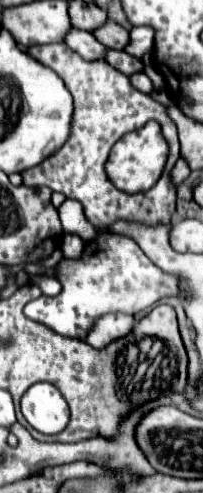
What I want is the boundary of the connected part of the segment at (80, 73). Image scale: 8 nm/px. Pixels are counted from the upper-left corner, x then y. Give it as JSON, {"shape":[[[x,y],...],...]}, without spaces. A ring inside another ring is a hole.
{"shape":[[[61,43],[35,45],[29,49],[29,55],[33,55],[43,65],[51,67],[65,81],[65,87],[73,95],[75,109],[73,109],[71,135],[65,141],[65,147],[61,147],[61,151],[45,159],[45,163],[31,167],[29,171],[23,171],[21,173],[23,185],[27,187],[45,185],[45,187],[51,187],[53,191],[63,193],[67,199],[79,201],[85,209],[85,217],[93,223],[95,229],[107,229],[117,219],[145,223],[149,227],[155,227],[159,223],[171,223],[175,215],[175,195],[177,193],[175,193],[175,187],[169,183],[169,173],[179,159],[179,139],[177,139],[177,127],[167,117],[165,107],[157,103],[151,95],[133,89],[129,83],[129,77],[113,69],[105,61],[101,59],[87,61]],[[151,119],[163,125],[163,139],[169,145],[169,157],[167,157],[165,169],[159,181],[145,193],[129,195],[129,193],[117,191],[113,183],[109,183],[105,169],[103,169],[109,157],[109,151],[125,133],[143,127]]]}

